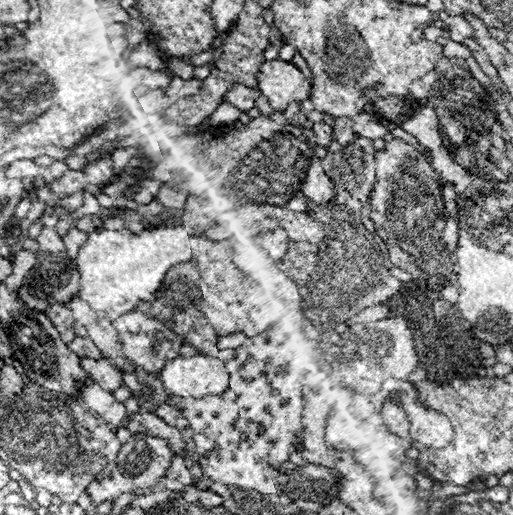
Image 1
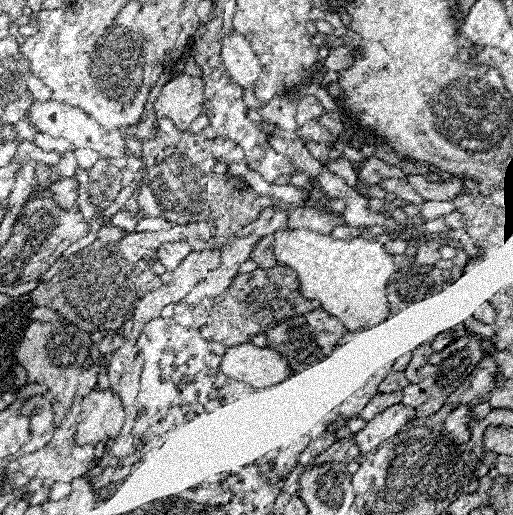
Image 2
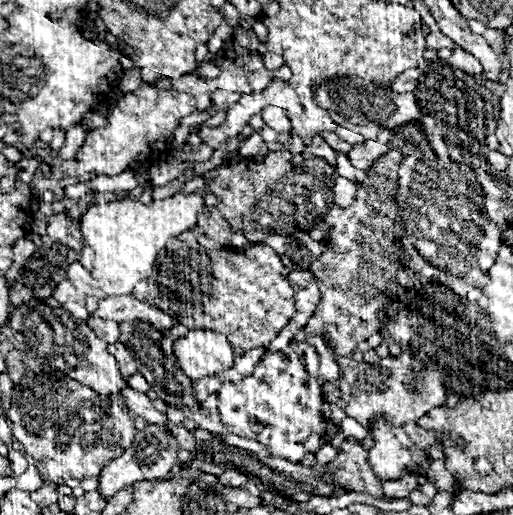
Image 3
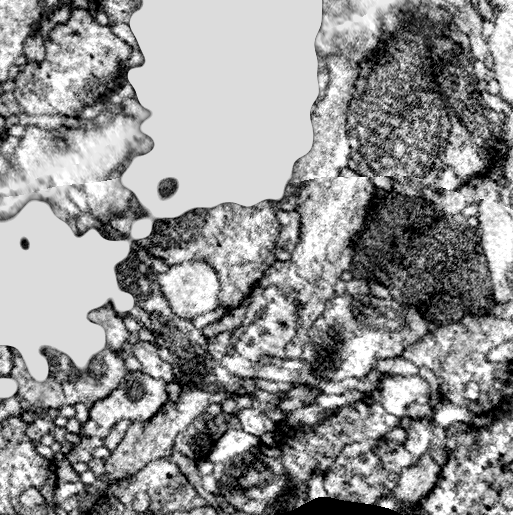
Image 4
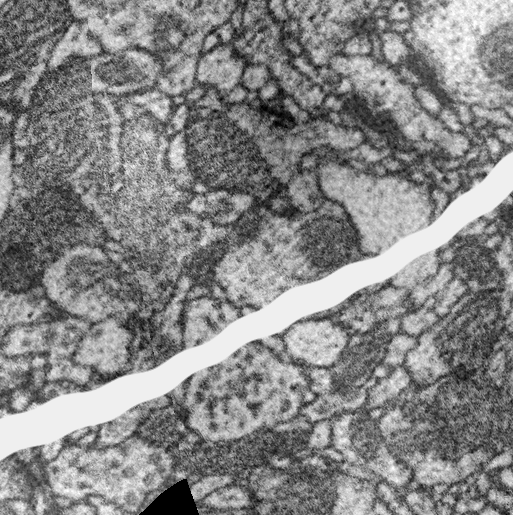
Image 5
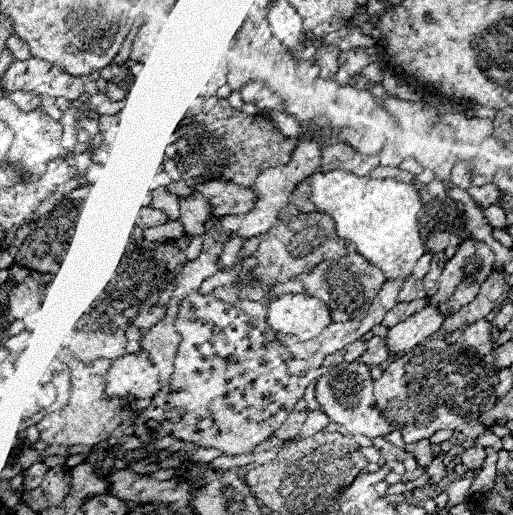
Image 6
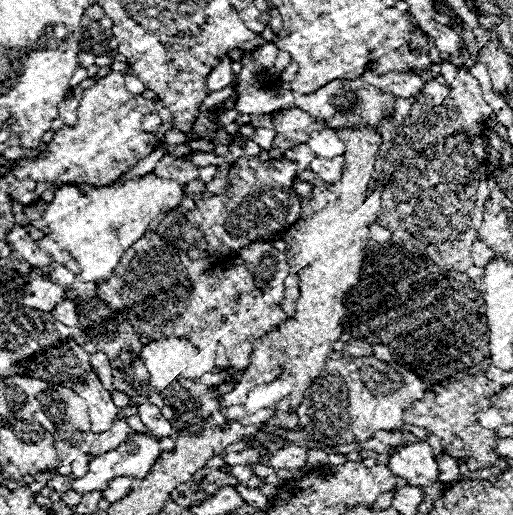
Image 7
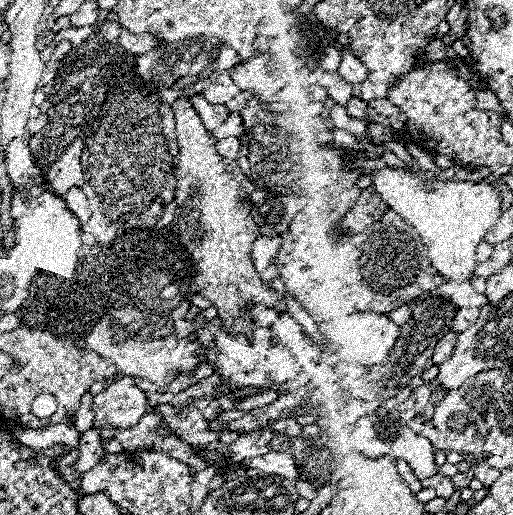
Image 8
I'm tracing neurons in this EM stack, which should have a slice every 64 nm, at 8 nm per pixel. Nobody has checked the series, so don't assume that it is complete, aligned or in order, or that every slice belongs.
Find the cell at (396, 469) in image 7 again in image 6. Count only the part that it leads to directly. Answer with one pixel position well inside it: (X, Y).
(132, 376)

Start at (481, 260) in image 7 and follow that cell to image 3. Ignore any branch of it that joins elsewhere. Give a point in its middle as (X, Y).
(489, 248)

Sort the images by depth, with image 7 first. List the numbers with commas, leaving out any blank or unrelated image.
7, 4, 8, 3, 5, 1, 2, 6

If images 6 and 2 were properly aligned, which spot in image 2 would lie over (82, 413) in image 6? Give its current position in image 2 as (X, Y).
(58, 449)

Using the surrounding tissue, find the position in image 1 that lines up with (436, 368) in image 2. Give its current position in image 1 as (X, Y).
(43, 329)

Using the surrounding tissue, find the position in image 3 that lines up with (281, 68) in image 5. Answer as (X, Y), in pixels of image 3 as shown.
(243, 110)

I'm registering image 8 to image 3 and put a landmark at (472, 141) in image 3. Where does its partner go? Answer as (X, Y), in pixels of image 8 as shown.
(65, 102)

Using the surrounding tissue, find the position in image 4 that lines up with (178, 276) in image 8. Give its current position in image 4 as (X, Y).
(377, 248)

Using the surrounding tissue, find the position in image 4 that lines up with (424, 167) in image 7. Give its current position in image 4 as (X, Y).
(388, 105)

